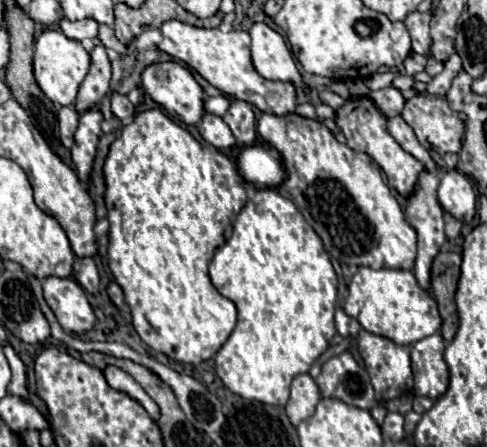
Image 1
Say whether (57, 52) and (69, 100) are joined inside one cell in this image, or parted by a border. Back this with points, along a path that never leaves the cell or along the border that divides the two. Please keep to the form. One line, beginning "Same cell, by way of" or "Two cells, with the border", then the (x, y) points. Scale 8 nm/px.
Same cell, by way of (59, 97)

